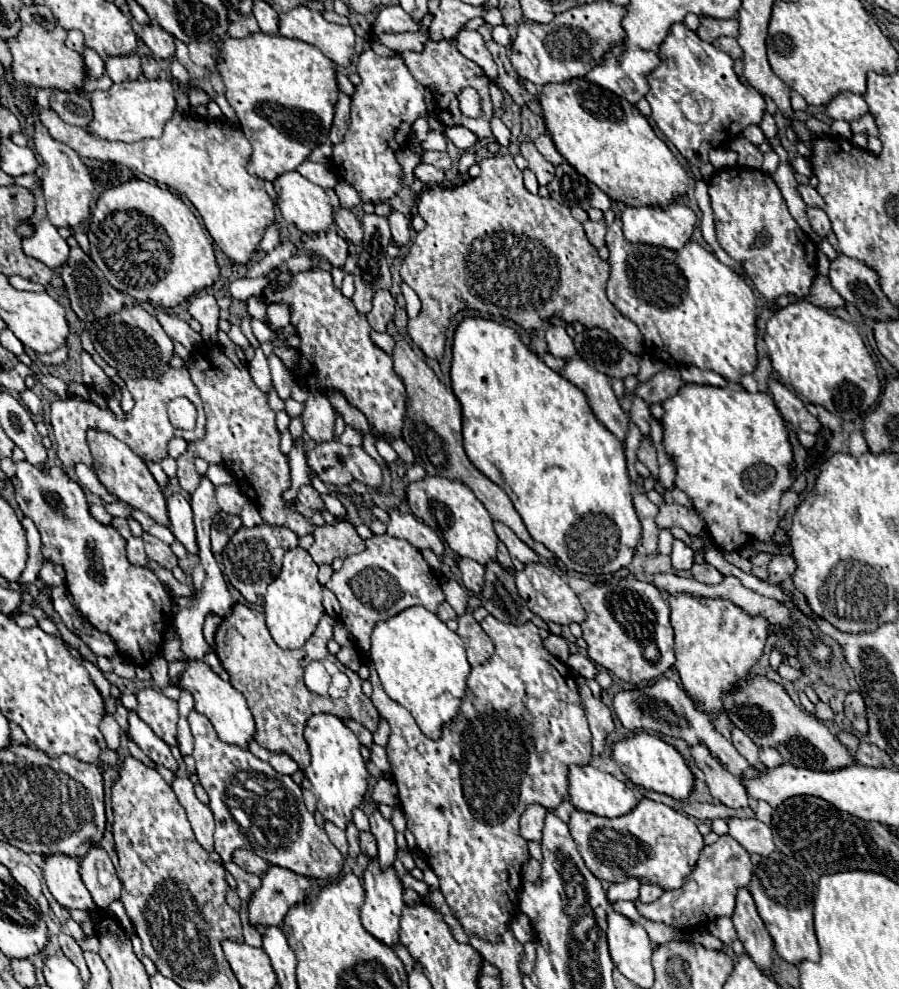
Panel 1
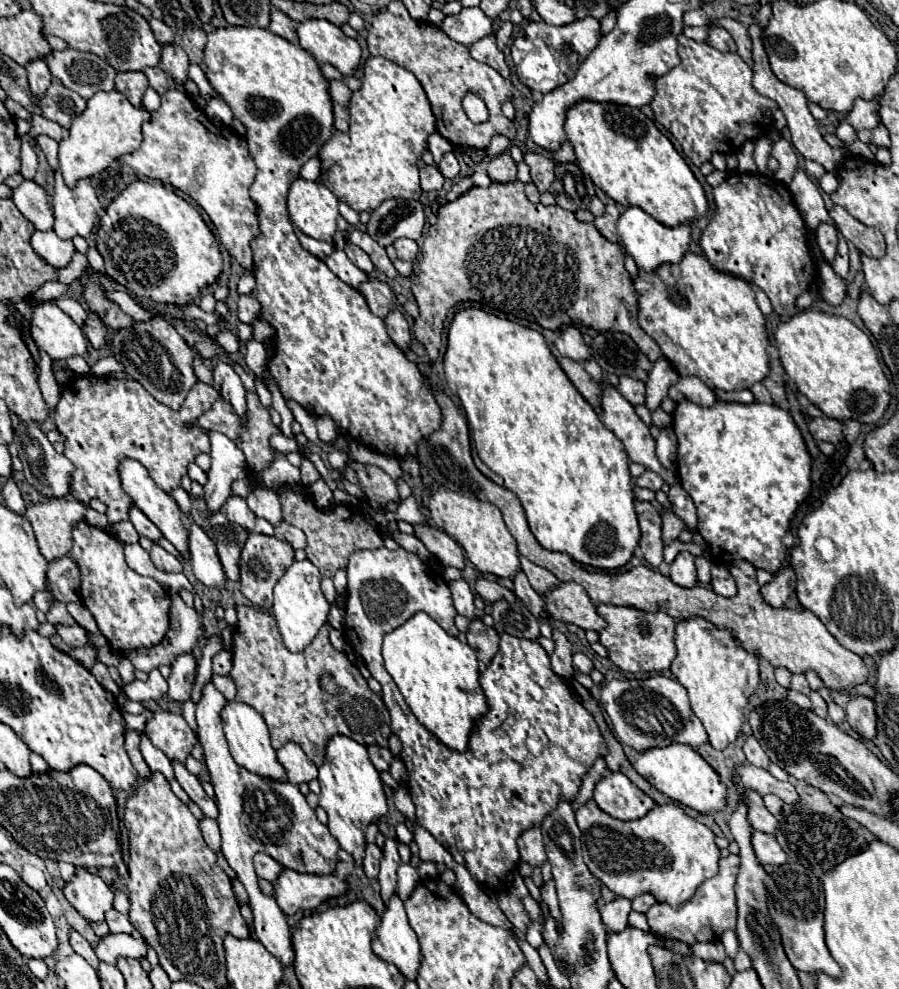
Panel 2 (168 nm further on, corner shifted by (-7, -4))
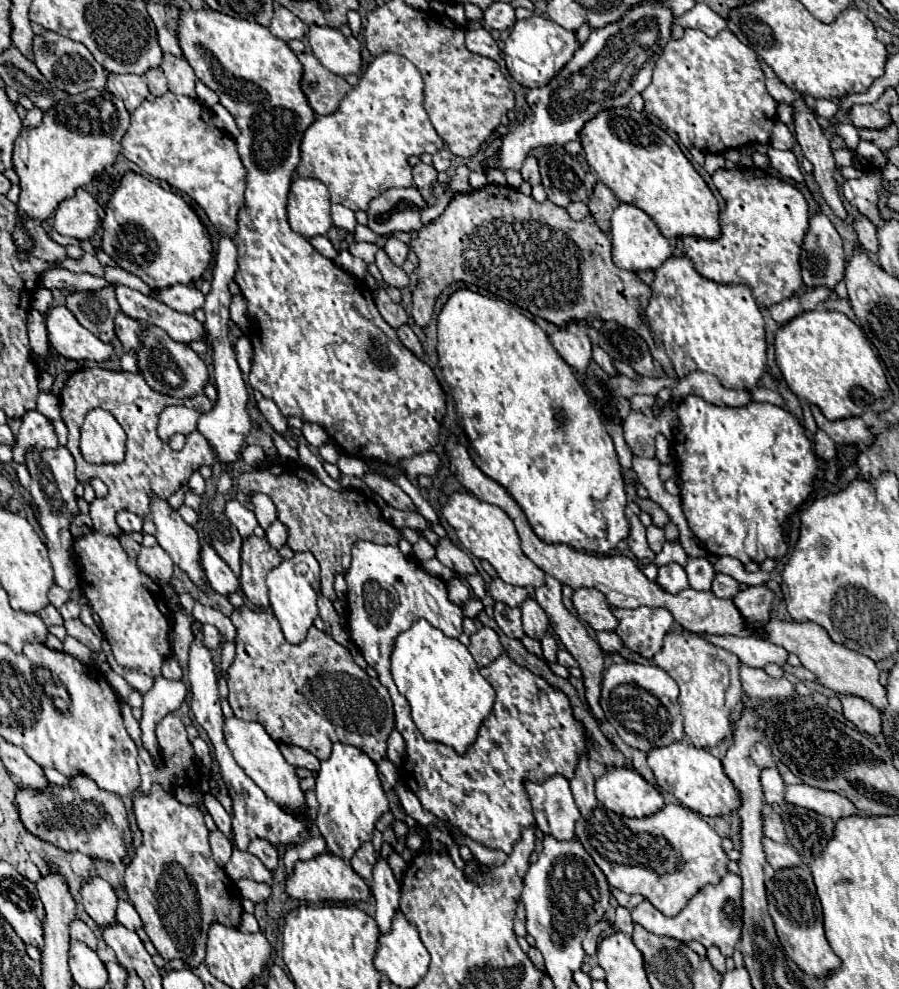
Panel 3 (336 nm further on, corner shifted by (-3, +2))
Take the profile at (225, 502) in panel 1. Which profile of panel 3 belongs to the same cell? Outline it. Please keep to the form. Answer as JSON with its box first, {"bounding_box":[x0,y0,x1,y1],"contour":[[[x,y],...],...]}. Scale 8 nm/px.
{"bounding_box":[225,500,257,538],"contour":[[[227,500],[227,506],[225,506],[225,514],[227,514],[227,518],[237,526],[237,530],[239,530],[239,534],[243,536],[243,538],[247,538],[247,536],[251,536],[253,534],[253,528],[257,526],[257,518],[255,518],[255,514],[245,506],[245,504],[241,504],[239,500]]]}

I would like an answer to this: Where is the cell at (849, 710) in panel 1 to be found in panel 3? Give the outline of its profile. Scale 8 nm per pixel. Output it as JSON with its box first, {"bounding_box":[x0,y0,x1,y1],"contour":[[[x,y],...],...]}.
{"bounding_box":[841,696,881,736],"contour":[[[841,696],[843,716],[853,722],[861,732],[879,736],[881,734],[881,712],[863,698],[857,696]]]}

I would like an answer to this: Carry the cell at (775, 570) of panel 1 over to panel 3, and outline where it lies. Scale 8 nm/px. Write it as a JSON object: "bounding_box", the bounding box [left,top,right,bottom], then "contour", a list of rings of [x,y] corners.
{"bounding_box":[733,584,775,626],"contour":[[[767,584],[749,586],[741,590],[733,602],[749,622],[749,626],[763,626],[769,620],[769,610],[775,594]]]}

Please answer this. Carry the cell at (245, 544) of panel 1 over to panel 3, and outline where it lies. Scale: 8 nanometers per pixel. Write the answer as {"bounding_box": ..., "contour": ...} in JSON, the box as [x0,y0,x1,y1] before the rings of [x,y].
{"bounding_box":[241,536,283,608],"contour":[[[247,536],[241,548],[241,590],[259,608],[269,606],[265,576],[283,562],[283,556],[263,536]]]}

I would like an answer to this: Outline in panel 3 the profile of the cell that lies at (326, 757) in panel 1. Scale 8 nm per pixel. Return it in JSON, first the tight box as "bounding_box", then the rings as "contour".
{"bounding_box":[315,742,389,858],"contour":[[[335,742],[331,756],[321,762],[321,770],[317,772],[317,800],[319,812],[315,826],[325,838],[329,850],[339,858],[351,858],[363,842],[369,842],[375,822],[383,812],[389,810],[375,762],[359,748],[341,742]]]}

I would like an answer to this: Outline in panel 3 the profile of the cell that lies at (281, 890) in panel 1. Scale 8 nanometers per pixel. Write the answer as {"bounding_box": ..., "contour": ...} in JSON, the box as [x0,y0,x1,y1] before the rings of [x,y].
{"bounding_box":[285,854,369,902],"contour":[[[321,854],[317,858],[297,862],[293,872],[285,878],[285,892],[295,900],[307,900],[307,902],[319,902],[319,900],[367,900],[369,898],[369,886],[361,876],[353,872],[351,866],[347,866],[341,858],[335,854]]]}

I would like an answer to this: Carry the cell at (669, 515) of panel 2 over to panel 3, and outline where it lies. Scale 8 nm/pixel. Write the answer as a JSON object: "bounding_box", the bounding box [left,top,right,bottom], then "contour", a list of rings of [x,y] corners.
{"bounding_box":[647,524,665,554],"contour":[[[651,524],[651,526],[647,528],[647,540],[649,540],[651,550],[653,550],[655,554],[659,554],[661,548],[663,548],[663,544],[665,544],[665,532],[663,532],[663,528]]]}

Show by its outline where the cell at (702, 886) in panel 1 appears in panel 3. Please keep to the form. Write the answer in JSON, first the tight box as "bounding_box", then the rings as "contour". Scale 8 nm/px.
{"bounding_box":[631,870,741,956],"contour":[[[731,870],[721,878],[719,884],[707,884],[703,890],[699,890],[689,904],[673,918],[663,916],[649,900],[643,900],[639,906],[631,910],[633,922],[641,924],[645,930],[659,934],[659,936],[669,936],[681,942],[697,940],[705,948],[707,946],[717,946],[723,956],[731,956],[733,950],[739,944],[741,936],[741,878],[733,874]]]}

